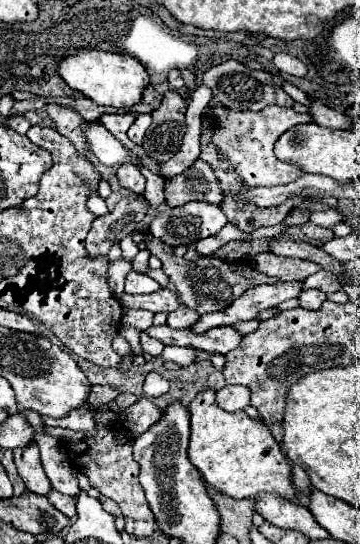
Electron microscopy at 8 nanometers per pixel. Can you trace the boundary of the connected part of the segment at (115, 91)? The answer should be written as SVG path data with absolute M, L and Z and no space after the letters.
M81 50L75 56L63 58L59 62L59 74L69 84L69 88L79 90L93 102L101 106L115 106L115 108L131 108L141 102L143 92L149 86L149 74L141 62L133 56L113 54L113 52L99 52L99 50Z

